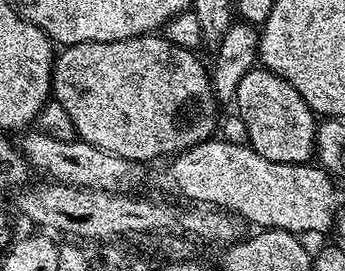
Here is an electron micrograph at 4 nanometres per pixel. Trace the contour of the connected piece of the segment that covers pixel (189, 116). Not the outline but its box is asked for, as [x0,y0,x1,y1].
[51,35,218,163]

